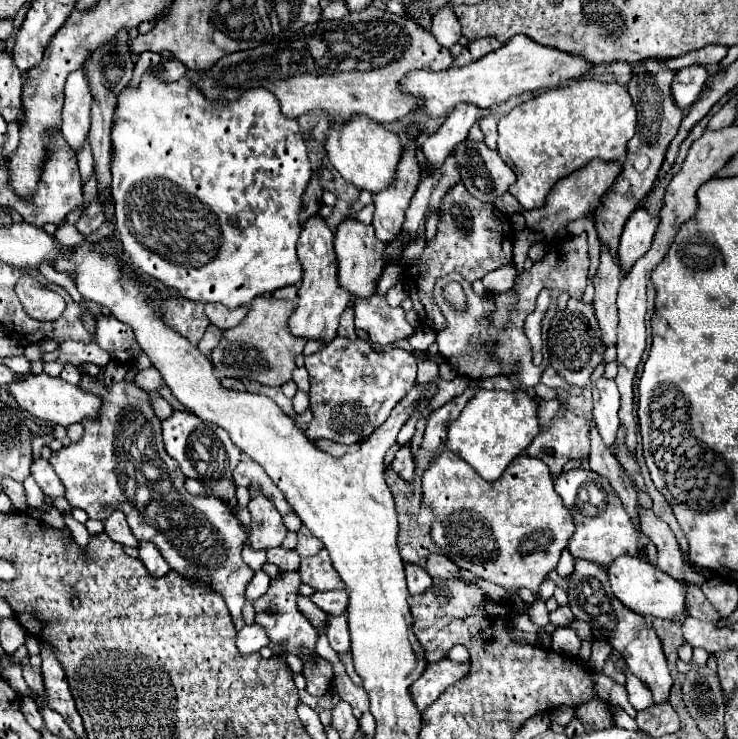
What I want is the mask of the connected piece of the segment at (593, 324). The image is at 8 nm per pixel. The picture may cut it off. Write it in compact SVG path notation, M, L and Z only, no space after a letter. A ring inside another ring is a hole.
M568 300L568 306L564 310L558 310L552 318L550 330L548 330L548 350L550 350L550 364L570 382L572 386L586 388L590 382L590 376L594 368L602 362L606 344L602 342L600 326L594 314L594 306L584 300Z

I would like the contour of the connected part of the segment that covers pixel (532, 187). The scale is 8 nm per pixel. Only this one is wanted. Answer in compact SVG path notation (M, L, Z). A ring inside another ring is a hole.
M590 78L574 80L570 86L546 90L498 120L498 154L516 174L516 182L508 192L516 196L526 210L540 208L558 180L566 178L574 170L584 168L590 160L600 158L604 162L622 162L622 158L626 158L626 142L634 136L634 130L636 110L630 102L626 86L618 82L600 82Z

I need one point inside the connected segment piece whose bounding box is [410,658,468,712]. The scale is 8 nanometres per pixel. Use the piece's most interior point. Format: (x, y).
(437, 677)

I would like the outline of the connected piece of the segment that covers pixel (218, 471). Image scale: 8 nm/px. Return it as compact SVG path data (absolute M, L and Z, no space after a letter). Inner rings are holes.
M176 410L170 418L162 420L162 438L166 452L180 464L186 478L196 478L212 488L212 496L222 498L226 504L236 504L236 490L232 486L232 470L240 462L240 450L230 442L226 430L212 422L202 422L188 410Z

